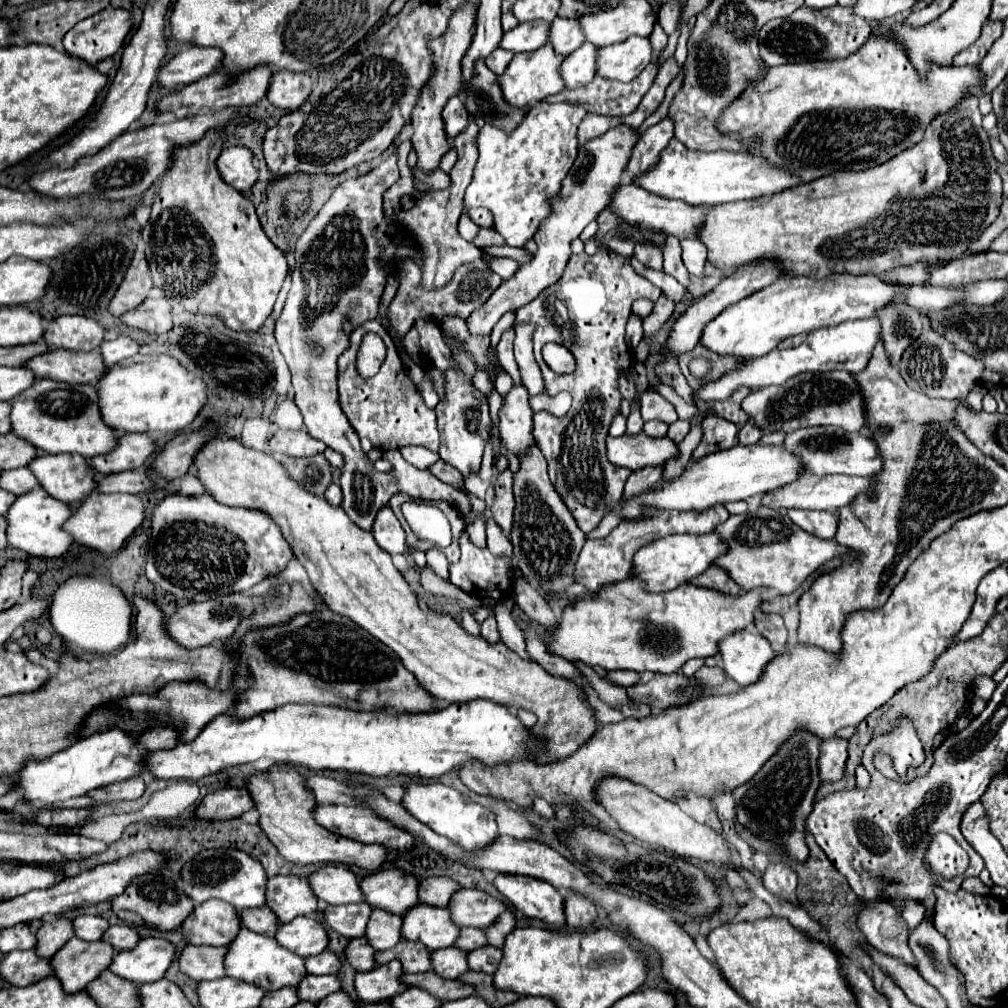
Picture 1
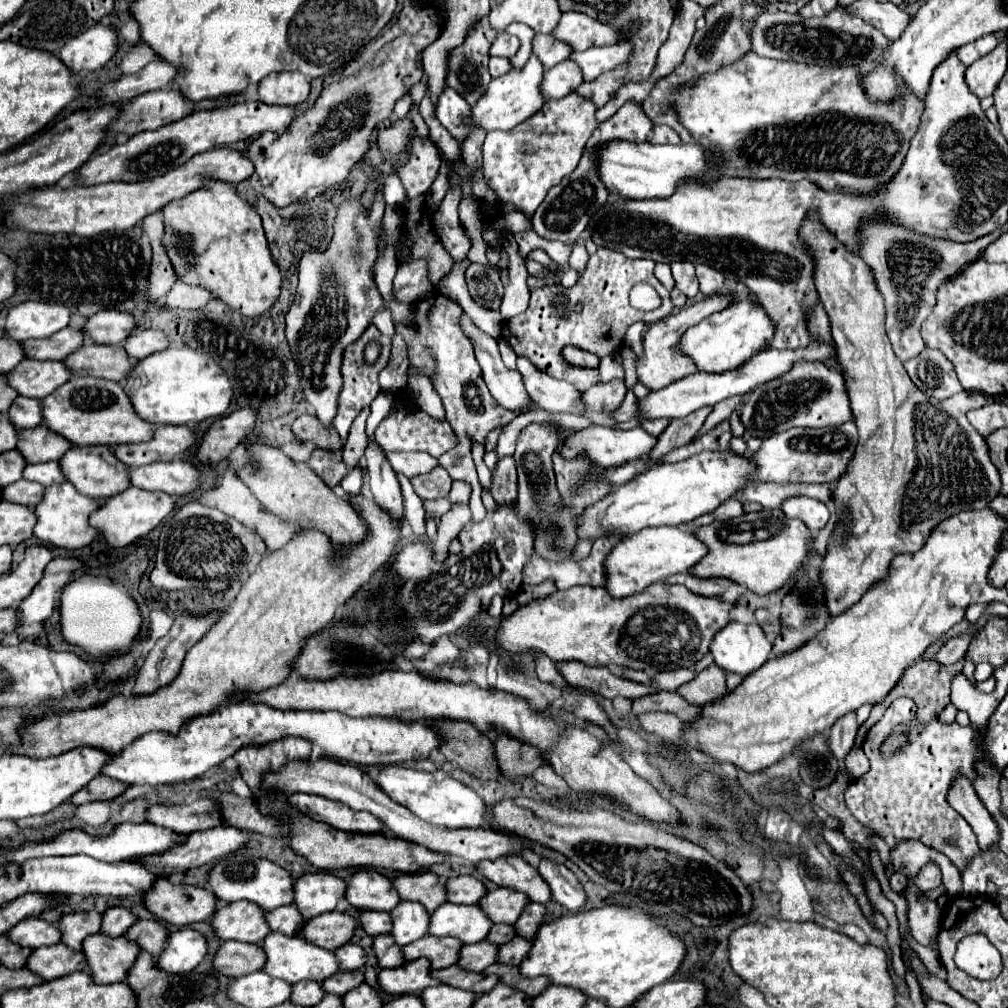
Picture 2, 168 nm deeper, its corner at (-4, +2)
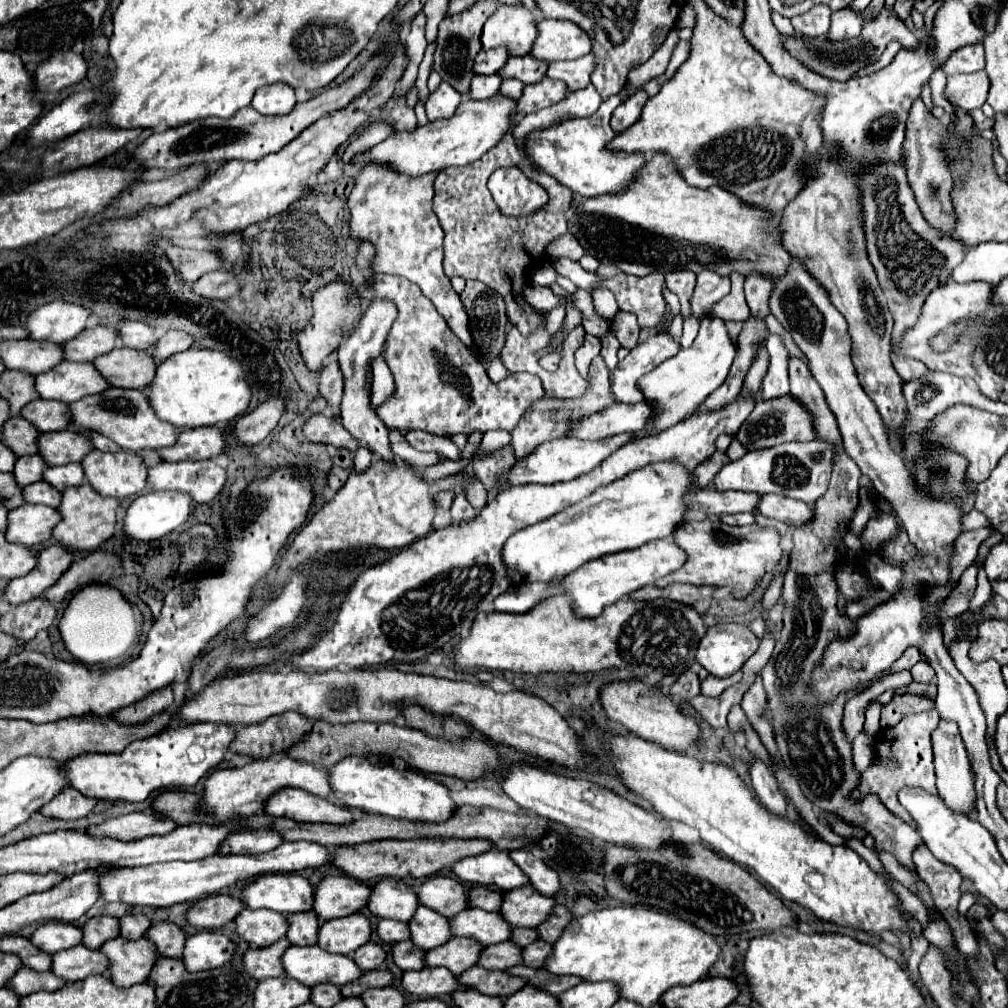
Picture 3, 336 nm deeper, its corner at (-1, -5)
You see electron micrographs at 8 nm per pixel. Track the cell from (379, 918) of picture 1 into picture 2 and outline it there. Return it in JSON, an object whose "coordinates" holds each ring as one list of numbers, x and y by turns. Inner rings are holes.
{"coordinates":[[402,902,398,908,394,908,394,912,390,912,390,916,394,916,392,936,400,946,406,946,428,934,430,914,420,902]]}

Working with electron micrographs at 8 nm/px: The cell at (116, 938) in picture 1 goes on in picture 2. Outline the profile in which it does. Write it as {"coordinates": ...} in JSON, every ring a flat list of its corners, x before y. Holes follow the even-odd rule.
{"coordinates":[[138,920,124,936,138,942,140,948,150,952,152,956,160,956,168,942,168,930,158,920]]}

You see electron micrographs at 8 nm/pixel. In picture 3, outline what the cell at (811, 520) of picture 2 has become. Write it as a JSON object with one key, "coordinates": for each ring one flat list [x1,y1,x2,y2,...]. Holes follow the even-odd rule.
{"coordinates":[[763,495,757,513,777,519,785,525,791,527,801,527,801,523,809,523,813,515,813,507,809,507,803,501,791,499,791,497,781,497,781,495]]}

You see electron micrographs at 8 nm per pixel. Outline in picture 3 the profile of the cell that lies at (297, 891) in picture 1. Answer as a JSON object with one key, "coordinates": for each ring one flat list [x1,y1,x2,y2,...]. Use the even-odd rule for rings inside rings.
{"coordinates":[[325,877,315,887,313,911,319,923,335,917,347,917,365,907,371,889,351,877]]}

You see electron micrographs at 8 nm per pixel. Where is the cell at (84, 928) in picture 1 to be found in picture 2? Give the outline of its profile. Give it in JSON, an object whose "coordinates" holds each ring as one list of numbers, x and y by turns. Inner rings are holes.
{"coordinates":[[114,906,104,912,102,932,108,936,122,936,126,932,126,928,130,928,134,922,136,922,136,916,130,910,126,910,122,906]]}

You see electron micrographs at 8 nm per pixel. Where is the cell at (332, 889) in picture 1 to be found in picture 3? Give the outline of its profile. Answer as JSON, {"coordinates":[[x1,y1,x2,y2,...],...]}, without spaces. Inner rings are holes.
{"coordinates":[[381,879,375,883,375,891,369,895,367,909,378,918,409,921,419,901,411,889,397,879]]}

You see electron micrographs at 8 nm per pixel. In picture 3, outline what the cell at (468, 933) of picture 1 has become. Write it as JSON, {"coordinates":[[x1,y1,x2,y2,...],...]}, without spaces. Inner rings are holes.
{"coordinates":[[515,927,515,929,511,931,511,939,509,939,509,941,517,943,519,947,525,947,525,945,529,945,533,939,537,939,537,933,535,933,533,929,521,929,521,927]]}

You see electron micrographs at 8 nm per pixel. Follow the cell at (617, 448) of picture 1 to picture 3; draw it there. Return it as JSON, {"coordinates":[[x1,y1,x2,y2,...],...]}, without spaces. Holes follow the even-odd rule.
{"coordinates":[[623,433,623,435,613,435,607,439,597,439,597,441,581,441,581,439,555,439,549,443,539,445,527,459,515,463,515,467,501,479,503,487,507,485,523,485,523,483,557,483,557,481,569,481,575,479,587,471,593,471,607,455,617,451,619,447,631,443,635,439,635,433]]}

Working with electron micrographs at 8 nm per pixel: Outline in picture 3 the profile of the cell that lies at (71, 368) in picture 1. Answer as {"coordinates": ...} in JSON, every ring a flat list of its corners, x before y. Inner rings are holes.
{"coordinates":[[117,347,93,361,111,387,145,389,155,375,155,361,147,351]]}

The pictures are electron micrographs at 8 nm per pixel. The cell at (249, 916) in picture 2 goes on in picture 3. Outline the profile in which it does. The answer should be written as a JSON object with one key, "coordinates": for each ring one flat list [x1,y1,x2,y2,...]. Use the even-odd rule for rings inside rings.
{"coordinates":[[243,909,235,917,235,933,251,947,267,947,279,941,287,931,287,921,281,913,269,909]]}

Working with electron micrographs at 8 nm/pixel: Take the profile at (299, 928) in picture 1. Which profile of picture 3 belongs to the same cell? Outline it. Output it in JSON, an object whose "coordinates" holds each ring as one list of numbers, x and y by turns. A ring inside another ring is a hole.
{"coordinates":[[347,915,341,919,331,919,321,925,317,945,323,947,327,953,341,953,349,955,357,947,365,945,371,937,371,925,369,921,359,915]]}

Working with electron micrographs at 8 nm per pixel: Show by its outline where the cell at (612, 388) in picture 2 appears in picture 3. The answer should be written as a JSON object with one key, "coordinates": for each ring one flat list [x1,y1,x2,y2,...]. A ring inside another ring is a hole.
{"coordinates":[[609,331,607,337,603,337,603,343,601,343,601,357,605,359,607,363,607,369,609,369,609,375,611,371,615,371,617,367,617,351,619,351,619,341,613,337,613,333]]}

